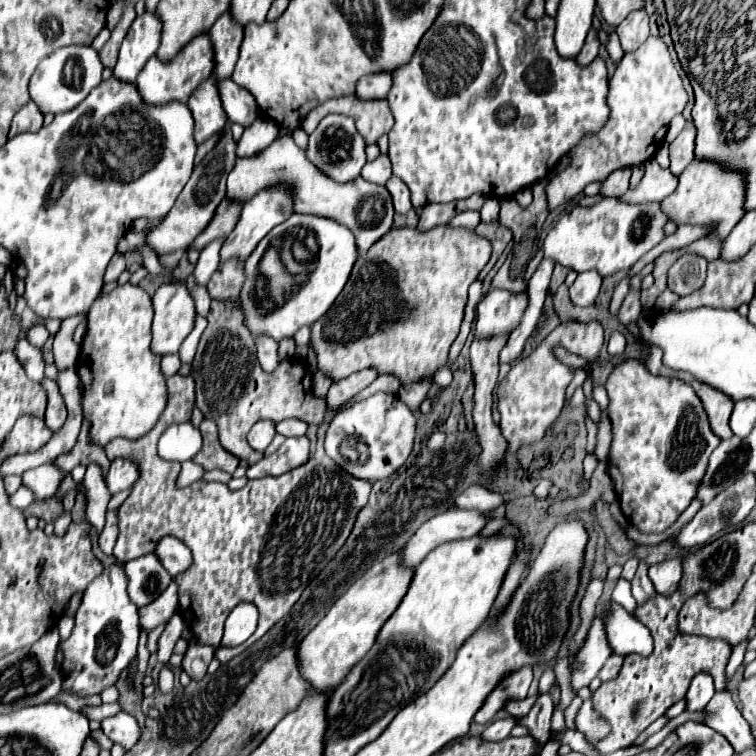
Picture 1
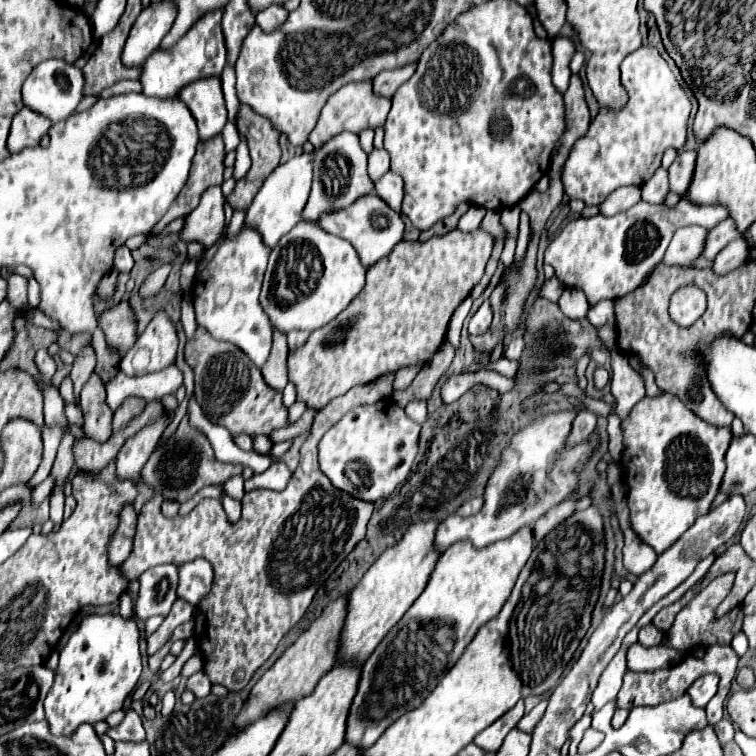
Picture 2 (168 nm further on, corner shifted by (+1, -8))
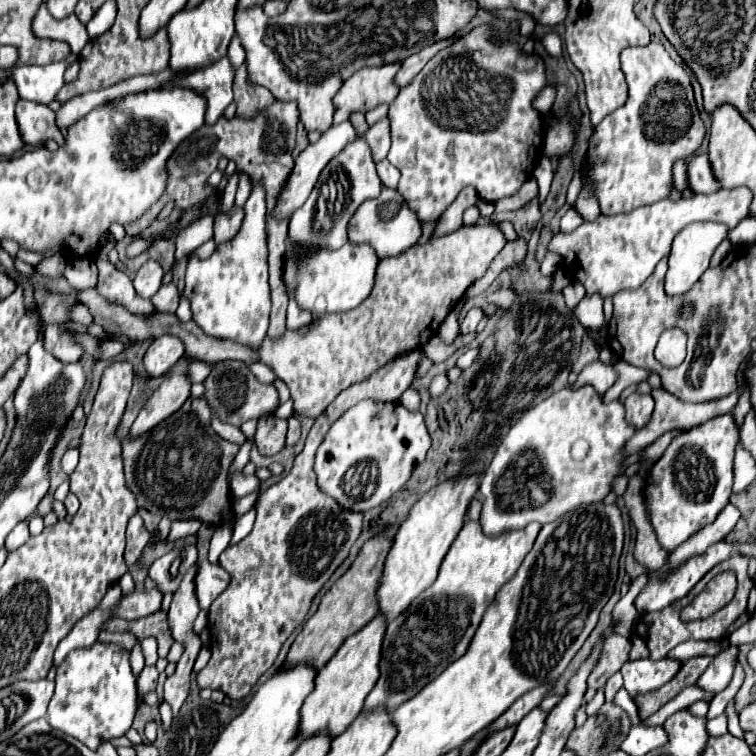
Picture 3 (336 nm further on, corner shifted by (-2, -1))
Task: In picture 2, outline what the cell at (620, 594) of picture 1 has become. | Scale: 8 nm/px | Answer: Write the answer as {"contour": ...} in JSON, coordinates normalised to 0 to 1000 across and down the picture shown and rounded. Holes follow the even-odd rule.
{"contour":[[[854,825],[844,836],[844,849],[849,854],[870,854],[870,852],[876,852],[876,841],[878,839],[865,825]]]}

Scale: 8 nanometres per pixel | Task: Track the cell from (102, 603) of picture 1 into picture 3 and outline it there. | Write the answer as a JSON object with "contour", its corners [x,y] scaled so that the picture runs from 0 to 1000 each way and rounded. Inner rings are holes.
{"contour":[[[126,851],[120,858],[94,861],[78,880],[62,954],[70,964],[104,978],[118,991],[128,991],[136,980],[163,975],[173,964],[179,927],[181,906],[171,880],[171,864],[163,864],[155,853]]]}

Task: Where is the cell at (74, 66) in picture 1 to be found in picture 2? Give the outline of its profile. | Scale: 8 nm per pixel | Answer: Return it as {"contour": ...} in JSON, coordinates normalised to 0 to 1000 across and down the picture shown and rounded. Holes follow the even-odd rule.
{"contour":[[[77,77],[58,79],[34,103],[34,108],[29,114],[29,132],[32,132],[32,140],[42,143],[45,148],[61,153],[69,161],[77,161],[77,159],[85,159],[98,151],[106,132],[111,130],[111,111],[114,111],[111,95],[103,87],[77,79]]]}

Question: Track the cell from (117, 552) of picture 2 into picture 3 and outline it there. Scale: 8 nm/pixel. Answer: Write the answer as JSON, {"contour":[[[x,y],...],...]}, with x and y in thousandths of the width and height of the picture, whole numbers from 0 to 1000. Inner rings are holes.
{"contour":[[[184,681],[173,684],[173,689],[168,694],[168,726],[165,726],[168,747],[176,747],[187,737],[197,713],[200,713],[200,705],[189,697],[189,687]]]}

